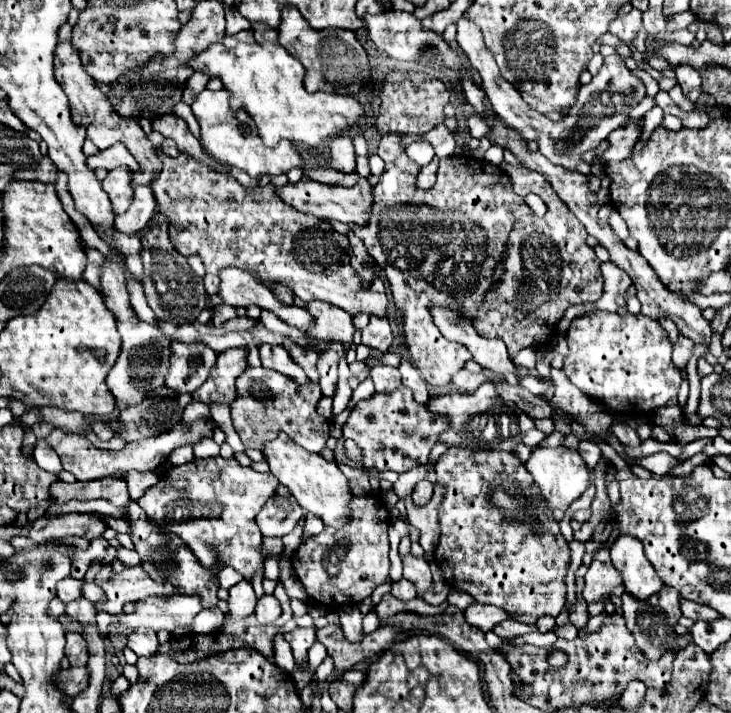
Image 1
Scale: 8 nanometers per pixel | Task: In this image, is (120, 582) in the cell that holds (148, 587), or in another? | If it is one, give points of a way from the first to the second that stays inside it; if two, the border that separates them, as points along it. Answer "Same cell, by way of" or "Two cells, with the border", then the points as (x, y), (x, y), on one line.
Same cell, by way of (134, 587)

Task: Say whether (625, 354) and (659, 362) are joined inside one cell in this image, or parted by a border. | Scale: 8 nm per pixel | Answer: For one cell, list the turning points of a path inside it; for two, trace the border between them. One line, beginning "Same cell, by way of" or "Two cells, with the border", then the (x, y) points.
Same cell, by way of (656, 365)

